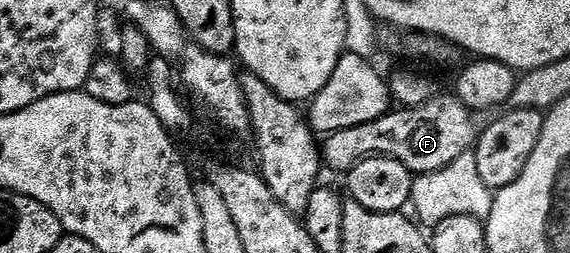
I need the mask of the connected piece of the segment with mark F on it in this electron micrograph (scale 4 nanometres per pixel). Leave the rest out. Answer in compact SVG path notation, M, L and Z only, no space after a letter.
M438 95L419 107L402 107L390 110L385 116L366 125L352 126L324 137L320 145L324 167L333 172L347 174L359 162L372 156L386 156L395 162L403 162L414 174L435 172L451 166L464 152L473 152L479 135L478 117L463 106L456 95Z

